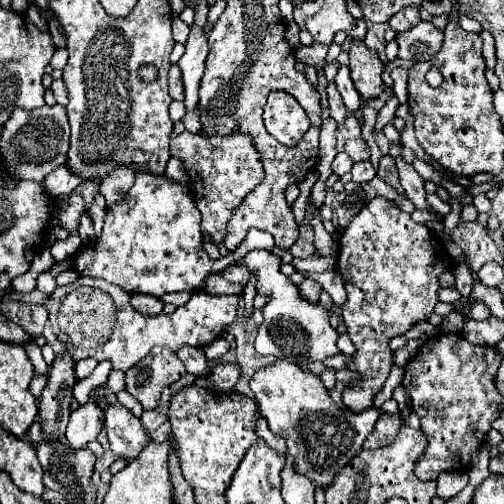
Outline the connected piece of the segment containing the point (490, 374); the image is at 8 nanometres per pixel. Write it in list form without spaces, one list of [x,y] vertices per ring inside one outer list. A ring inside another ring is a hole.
[[[439,333],[405,365],[403,387],[429,441],[425,457],[421,457],[415,469],[421,481],[435,481],[443,471],[469,471],[471,457],[483,447],[487,431],[499,413],[503,395],[495,387],[495,373],[501,359],[503,355],[493,347],[473,345],[459,333]]]

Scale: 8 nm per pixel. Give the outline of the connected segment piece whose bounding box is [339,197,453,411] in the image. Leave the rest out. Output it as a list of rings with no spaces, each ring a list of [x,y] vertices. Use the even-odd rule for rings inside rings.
[[[385,197],[369,201],[343,229],[339,243],[339,273],[347,289],[347,303],[341,317],[357,347],[347,369],[361,373],[363,381],[349,383],[349,389],[343,391],[343,401],[349,409],[363,411],[373,405],[373,395],[383,387],[393,367],[389,341],[433,313],[437,289],[441,287],[437,277],[445,269],[451,269],[453,261],[449,263],[445,249],[425,225],[415,223],[409,213]]]

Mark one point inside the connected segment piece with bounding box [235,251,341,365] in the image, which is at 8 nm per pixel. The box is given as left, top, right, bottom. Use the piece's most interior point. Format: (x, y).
(294, 329)

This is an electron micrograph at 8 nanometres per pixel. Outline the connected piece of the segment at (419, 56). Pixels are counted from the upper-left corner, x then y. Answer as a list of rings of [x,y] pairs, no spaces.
[[[421,21],[417,27],[403,31],[397,41],[399,59],[431,61],[443,45],[443,31],[439,31],[433,23]]]

